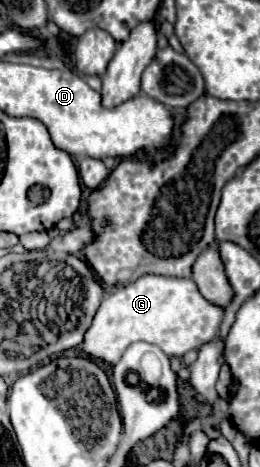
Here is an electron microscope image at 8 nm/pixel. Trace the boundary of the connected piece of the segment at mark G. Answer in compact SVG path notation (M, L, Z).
M146 274L128 286L116 288L108 294L96 320L84 336L82 350L106 364L116 364L124 350L134 342L148 342L160 346L168 356L182 358L188 350L214 342L220 332L224 308L208 302L192 278L172 278Z

